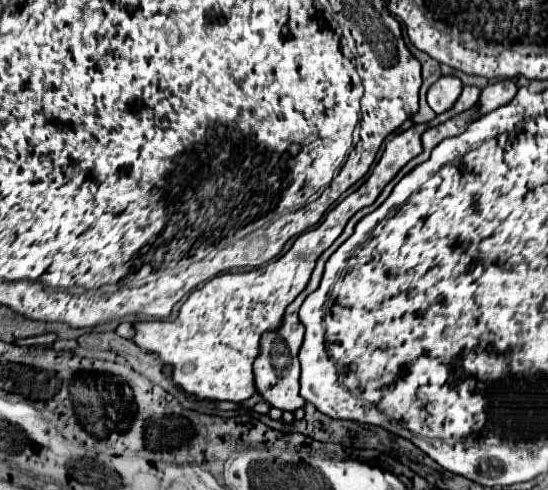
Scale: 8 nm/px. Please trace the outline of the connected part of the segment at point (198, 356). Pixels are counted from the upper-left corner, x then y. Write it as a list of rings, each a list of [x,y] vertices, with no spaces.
[[[464,86],[460,98],[456,100],[456,104],[446,110],[444,114],[438,114],[434,120],[430,120],[428,124],[416,124],[412,128],[408,128],[406,132],[396,132],[392,136],[392,140],[386,142],[386,150],[380,158],[380,162],[374,166],[374,170],[370,172],[370,176],[366,178],[366,182],[354,190],[352,194],[348,194],[340,204],[336,204],[324,218],[324,222],[320,226],[316,226],[316,230],[308,230],[304,234],[300,234],[296,238],[296,242],[292,244],[292,248],[280,256],[278,260],[270,260],[268,264],[264,264],[264,268],[254,268],[254,270],[246,270],[246,272],[226,272],[220,276],[214,276],[212,280],[208,280],[204,286],[196,288],[188,300],[182,304],[180,314],[174,322],[134,322],[138,334],[134,336],[134,342],[142,348],[142,350],[150,350],[156,352],[160,356],[160,360],[164,364],[172,364],[174,366],[174,382],[180,384],[186,392],[196,394],[200,400],[230,400],[230,402],[242,402],[246,398],[250,398],[254,394],[254,374],[252,374],[252,362],[258,354],[258,342],[264,330],[278,330],[280,326],[280,316],[284,314],[284,308],[288,306],[288,302],[292,302],[308,284],[308,278],[314,270],[314,264],[318,260],[318,256],[324,252],[324,248],[328,248],[344,230],[346,222],[364,206],[370,206],[378,194],[382,192],[382,188],[396,176],[396,172],[410,162],[414,156],[418,156],[422,152],[422,144],[420,144],[420,134],[428,128],[428,126],[436,126],[448,118],[452,118],[456,112],[464,112],[468,108],[472,108],[478,102],[480,90],[476,86]]]

